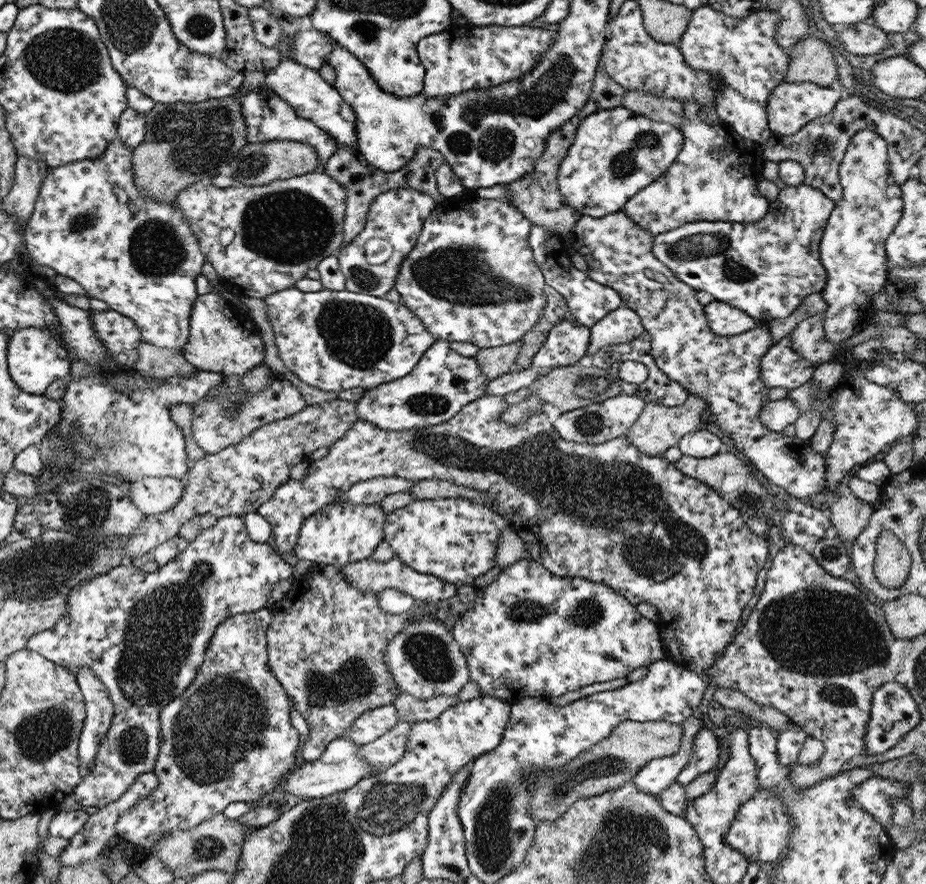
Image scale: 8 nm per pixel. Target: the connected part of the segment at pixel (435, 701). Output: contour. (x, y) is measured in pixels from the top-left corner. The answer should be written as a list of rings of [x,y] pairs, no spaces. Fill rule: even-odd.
[[[399,687],[396,691],[398,691],[398,696],[393,704],[396,706],[396,714],[400,722],[430,722],[454,705],[458,697],[458,694],[454,694],[454,696],[436,696],[432,700],[418,700]]]

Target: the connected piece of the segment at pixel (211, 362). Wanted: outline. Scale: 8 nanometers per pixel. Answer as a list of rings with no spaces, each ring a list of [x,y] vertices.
[[[217,292],[196,298],[189,321],[189,338],[184,359],[194,370],[214,372],[225,377],[243,376],[265,361],[265,344],[250,312],[224,299]]]

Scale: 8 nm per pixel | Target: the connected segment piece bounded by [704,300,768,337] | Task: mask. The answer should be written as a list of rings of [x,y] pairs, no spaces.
[[[716,300],[704,306],[704,317],[709,330],[718,337],[737,336],[748,330],[754,330],[756,326],[768,327],[768,322],[756,321],[727,302]]]

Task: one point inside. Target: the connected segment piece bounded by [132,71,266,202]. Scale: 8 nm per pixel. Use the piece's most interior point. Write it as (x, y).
(185, 142)

